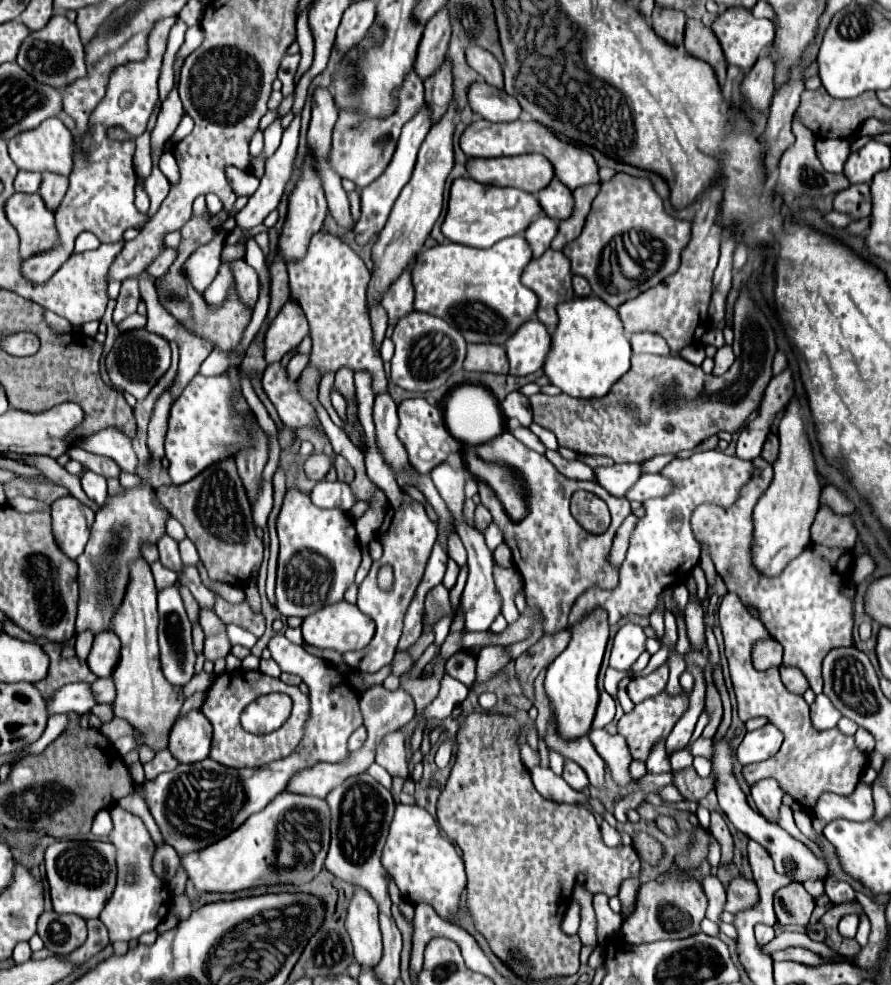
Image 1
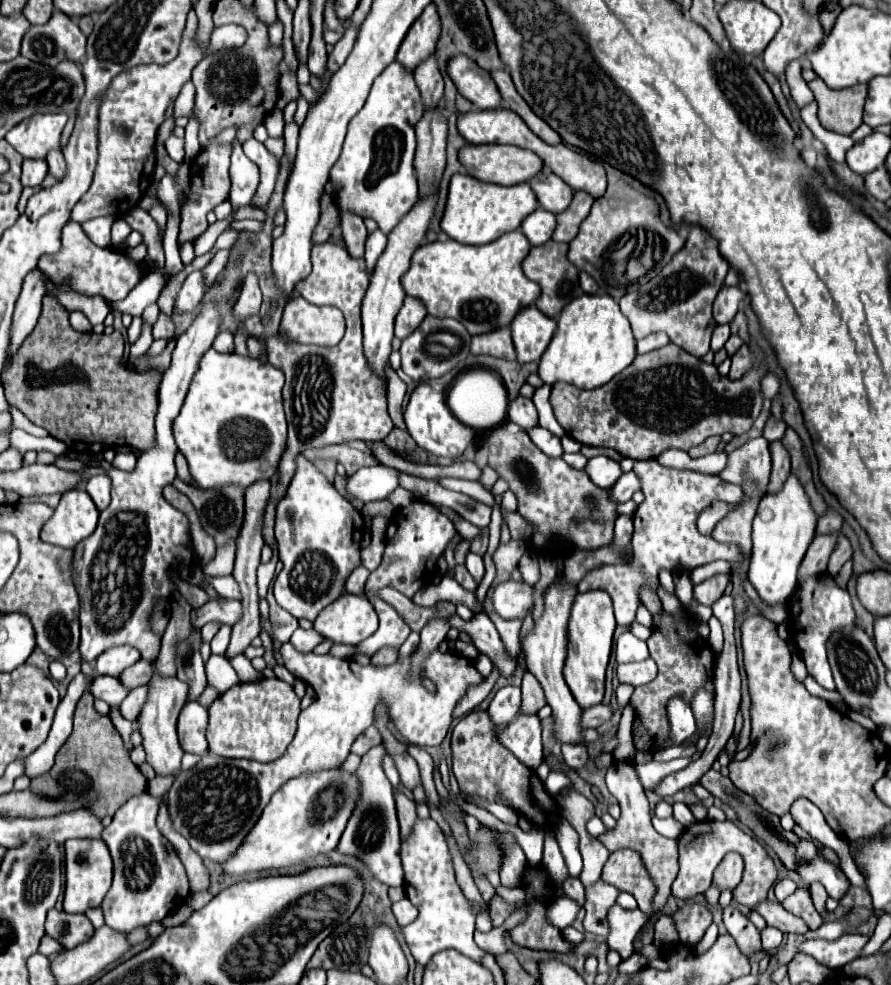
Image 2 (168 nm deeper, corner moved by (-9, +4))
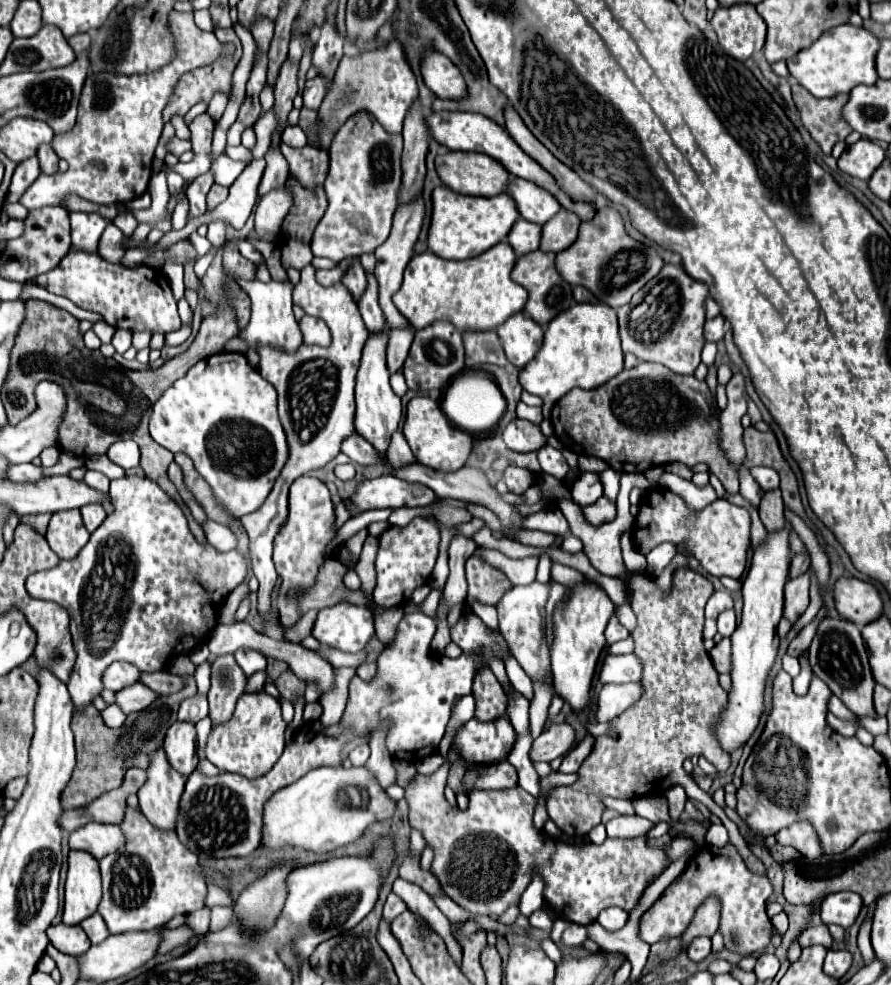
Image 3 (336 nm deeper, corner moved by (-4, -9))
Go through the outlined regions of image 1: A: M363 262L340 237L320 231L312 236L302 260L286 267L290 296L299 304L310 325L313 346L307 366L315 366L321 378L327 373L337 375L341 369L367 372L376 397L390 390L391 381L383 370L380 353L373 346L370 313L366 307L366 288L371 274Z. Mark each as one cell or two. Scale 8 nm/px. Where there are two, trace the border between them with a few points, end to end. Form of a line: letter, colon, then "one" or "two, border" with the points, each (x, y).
A: one

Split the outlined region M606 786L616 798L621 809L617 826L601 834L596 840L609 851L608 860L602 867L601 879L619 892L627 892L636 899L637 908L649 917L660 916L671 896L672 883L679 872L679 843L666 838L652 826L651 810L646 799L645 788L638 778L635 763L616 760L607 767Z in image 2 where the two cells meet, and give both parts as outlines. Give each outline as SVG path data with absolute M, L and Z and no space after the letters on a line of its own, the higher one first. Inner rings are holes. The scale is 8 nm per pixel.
M616 760L610 767L607 767L605 774L606 786L610 794L616 798L621 809L621 816L618 818L617 826L614 829L601 834L596 840L602 843L603 847L611 853L622 848L636 850L642 856L642 861L648 870L651 879L654 880L656 894L653 907L656 913L661 913L668 897L671 896L672 883L679 872L679 843L677 839L666 838L656 832L652 826L651 810L646 799L645 788L638 778L635 763L626 760Z
M622 848L609 853L602 867L601 879L619 892L627 892L636 899L637 908L649 917L660 916L653 907L656 894L654 880L646 870L642 856L636 850Z

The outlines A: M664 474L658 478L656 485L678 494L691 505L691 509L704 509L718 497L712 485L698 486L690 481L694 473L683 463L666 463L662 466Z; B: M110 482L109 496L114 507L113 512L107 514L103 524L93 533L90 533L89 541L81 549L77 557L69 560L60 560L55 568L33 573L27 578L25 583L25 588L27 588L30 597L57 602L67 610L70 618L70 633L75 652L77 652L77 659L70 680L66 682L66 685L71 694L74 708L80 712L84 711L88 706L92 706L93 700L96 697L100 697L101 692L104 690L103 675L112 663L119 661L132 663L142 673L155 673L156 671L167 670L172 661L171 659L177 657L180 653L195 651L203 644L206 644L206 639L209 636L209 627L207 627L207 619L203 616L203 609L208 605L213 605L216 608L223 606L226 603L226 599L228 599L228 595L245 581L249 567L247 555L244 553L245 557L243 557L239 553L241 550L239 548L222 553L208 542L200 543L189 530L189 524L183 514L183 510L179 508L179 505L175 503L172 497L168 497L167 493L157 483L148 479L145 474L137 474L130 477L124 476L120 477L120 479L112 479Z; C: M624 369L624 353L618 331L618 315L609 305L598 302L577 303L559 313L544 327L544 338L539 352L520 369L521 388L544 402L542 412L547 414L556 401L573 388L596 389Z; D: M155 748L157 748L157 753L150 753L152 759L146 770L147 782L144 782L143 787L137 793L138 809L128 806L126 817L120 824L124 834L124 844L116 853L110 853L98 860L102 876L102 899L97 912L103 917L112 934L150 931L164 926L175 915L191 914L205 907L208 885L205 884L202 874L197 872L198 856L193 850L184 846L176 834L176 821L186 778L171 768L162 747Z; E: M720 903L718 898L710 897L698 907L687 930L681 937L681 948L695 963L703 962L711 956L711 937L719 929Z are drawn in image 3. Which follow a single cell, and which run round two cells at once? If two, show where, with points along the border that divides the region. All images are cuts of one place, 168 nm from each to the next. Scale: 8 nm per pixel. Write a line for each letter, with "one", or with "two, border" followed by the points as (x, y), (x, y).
A: two, border (664, 472), (670, 471), (689, 480)
B: one
C: one
D: two, border (138, 808), (154, 826), (175, 832)
E: two, border (709, 938), (704, 935), (698, 936), (686, 949), (686, 952)

